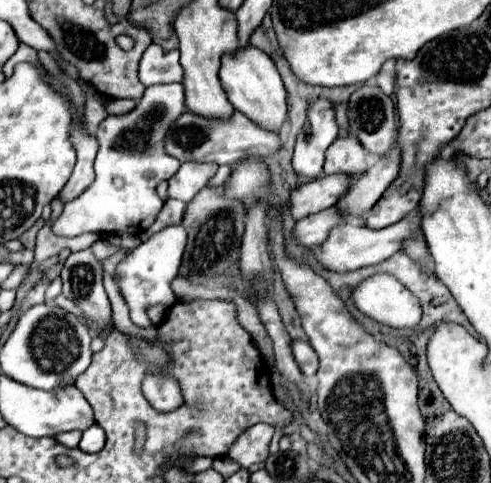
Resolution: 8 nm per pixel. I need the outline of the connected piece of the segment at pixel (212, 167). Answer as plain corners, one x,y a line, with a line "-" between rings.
185,162
169,180
169,198
191,202
217,172
215,162

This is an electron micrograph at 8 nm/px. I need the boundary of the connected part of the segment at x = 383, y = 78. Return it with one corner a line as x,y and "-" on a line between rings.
381,70
377,76
375,76
375,82
377,82
377,86
385,92
385,94
393,94
393,84
395,84
395,76
391,76
391,74
387,74
385,70

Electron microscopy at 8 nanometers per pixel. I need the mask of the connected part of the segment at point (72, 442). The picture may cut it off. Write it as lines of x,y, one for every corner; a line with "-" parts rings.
75,430
75,432
63,432
63,434
57,434
55,438
57,438
57,442
61,442
61,444
65,444
69,448
75,448
79,444
81,432
79,430

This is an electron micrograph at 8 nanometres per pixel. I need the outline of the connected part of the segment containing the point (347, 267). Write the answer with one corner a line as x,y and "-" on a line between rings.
415,212
409,214
407,218
399,220
397,224
393,224
393,226
389,226
389,228
383,228
383,230
371,230
371,228
365,228
365,226
359,228
359,226
353,226
353,224
343,222
341,226
335,226
335,228
329,232
329,236
327,236
325,242
321,242
319,246
313,248
313,258
315,258
325,270
337,272
337,274
347,274
347,272
353,272
353,270
359,270
359,268
365,268
365,266
381,264
383,260
391,258
391,256
401,248
401,238
405,238
405,234
409,234
409,226
413,226
413,224
421,230
421,226
419,226
419,216
417,216

